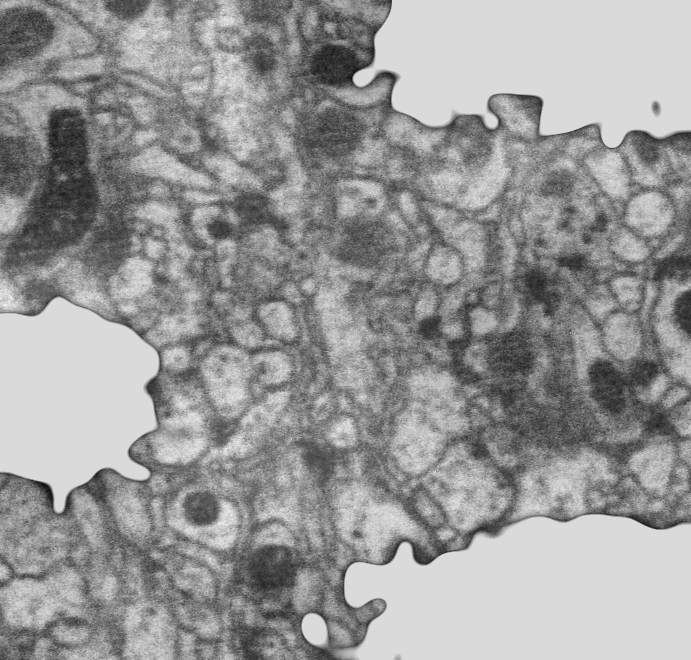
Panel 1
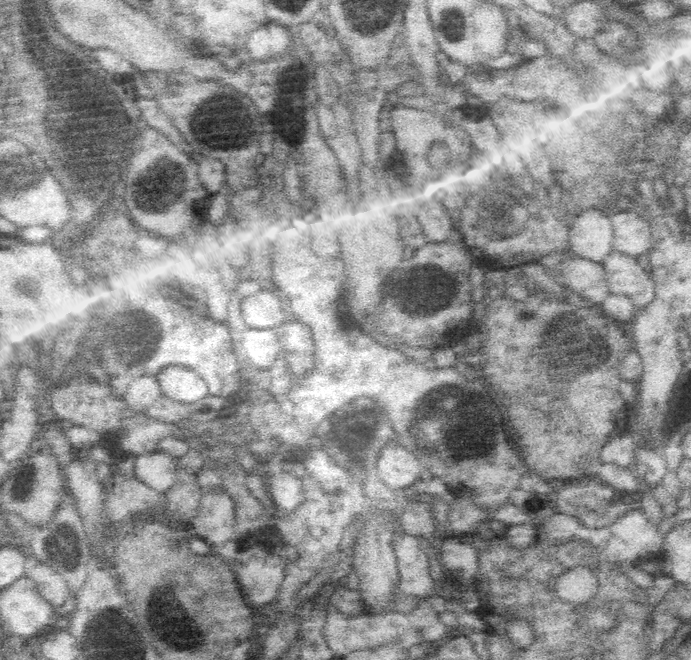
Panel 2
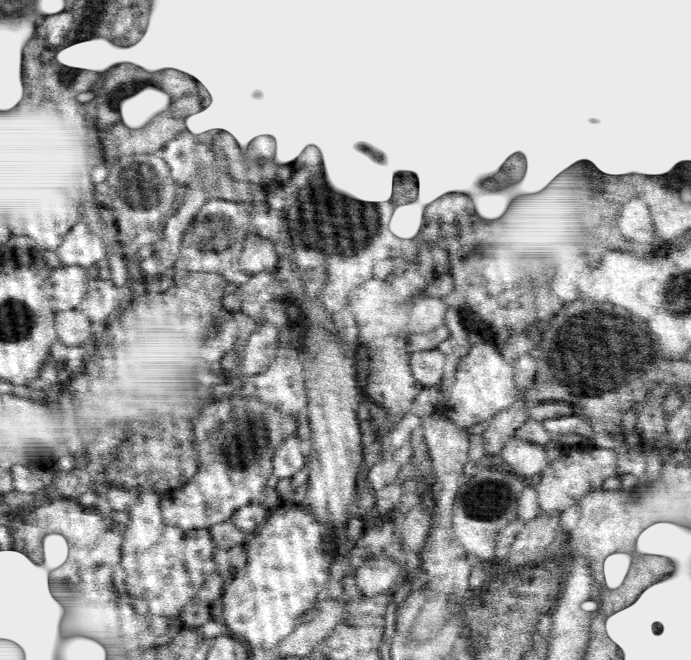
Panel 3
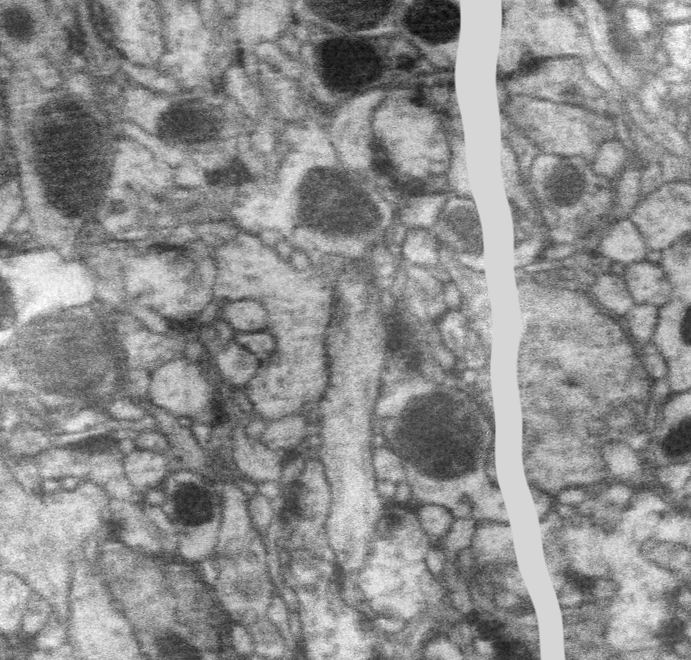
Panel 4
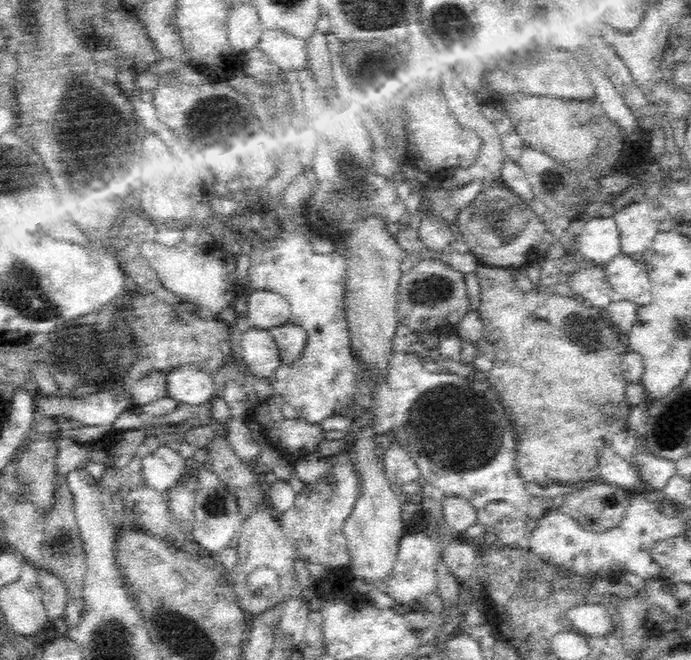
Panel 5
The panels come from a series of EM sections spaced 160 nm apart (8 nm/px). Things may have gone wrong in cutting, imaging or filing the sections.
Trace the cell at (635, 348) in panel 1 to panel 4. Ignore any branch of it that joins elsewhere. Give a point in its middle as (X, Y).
(641, 320)

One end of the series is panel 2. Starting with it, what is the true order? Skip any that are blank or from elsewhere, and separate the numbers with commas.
2, 5, 4, 3, 1

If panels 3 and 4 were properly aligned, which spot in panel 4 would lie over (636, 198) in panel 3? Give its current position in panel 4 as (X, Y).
(20, 201)

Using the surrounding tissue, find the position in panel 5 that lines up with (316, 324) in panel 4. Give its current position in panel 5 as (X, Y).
(335, 320)

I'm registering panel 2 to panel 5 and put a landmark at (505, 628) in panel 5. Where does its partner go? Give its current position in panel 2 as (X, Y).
(506, 627)

